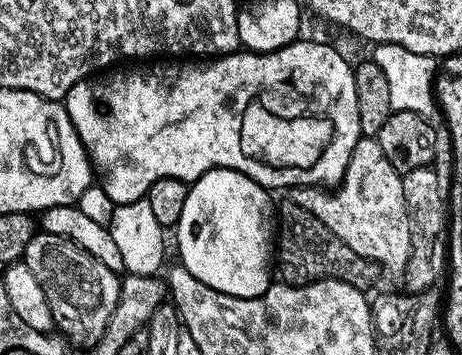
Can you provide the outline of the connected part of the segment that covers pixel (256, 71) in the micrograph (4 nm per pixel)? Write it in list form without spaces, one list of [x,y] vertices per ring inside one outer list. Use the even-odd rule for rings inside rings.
[[[297,40],[288,46],[278,48],[269,54],[256,54],[252,50],[241,49],[239,52],[216,56],[207,66],[207,61],[200,60],[197,66],[179,66],[179,61],[160,62],[157,66],[136,64],[133,70],[113,69],[105,73],[105,78],[97,77],[95,80],[85,80],[74,84],[70,92],[63,98],[64,107],[68,109],[70,120],[82,140],[84,149],[94,167],[98,185],[106,192],[116,206],[128,206],[134,201],[143,199],[147,195],[150,184],[163,178],[177,178],[189,184],[196,181],[211,170],[237,170],[248,178],[253,178],[259,186],[269,191],[287,191],[293,186],[319,186],[321,188],[335,187],[344,179],[346,168],[352,159],[354,144],[362,137],[358,124],[358,96],[354,88],[353,67],[332,46],[324,42],[304,42]]]

